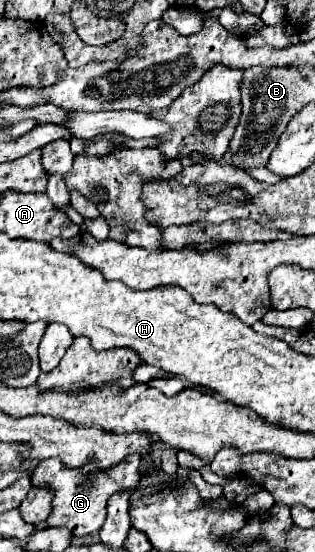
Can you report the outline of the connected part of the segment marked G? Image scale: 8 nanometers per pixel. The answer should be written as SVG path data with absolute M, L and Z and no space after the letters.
M132 454L132 458L124 458L116 470L112 470L110 476L106 474L96 474L96 470L68 470L58 458L48 458L38 464L38 468L32 474L32 482L36 486L48 486L56 490L56 496L52 500L52 512L46 520L48 528L66 528L70 530L72 536L86 536L90 532L96 532L102 528L106 520L106 502L112 494L116 492L126 492L126 490L136 490L140 484L140 458Z

